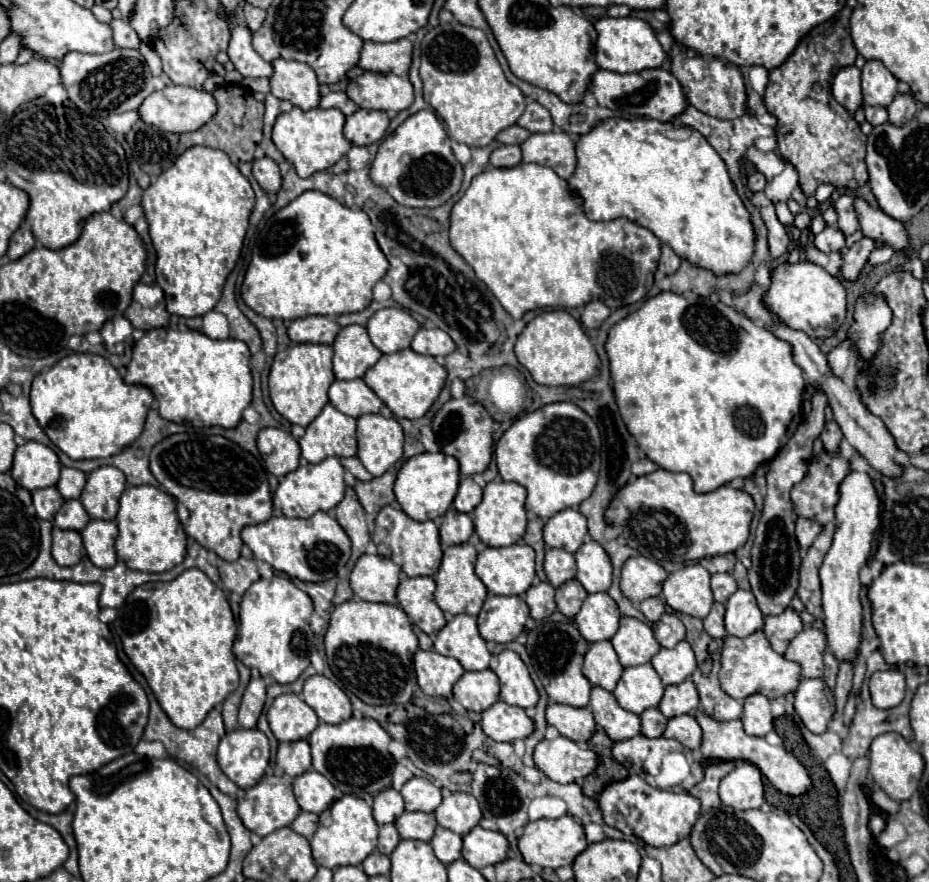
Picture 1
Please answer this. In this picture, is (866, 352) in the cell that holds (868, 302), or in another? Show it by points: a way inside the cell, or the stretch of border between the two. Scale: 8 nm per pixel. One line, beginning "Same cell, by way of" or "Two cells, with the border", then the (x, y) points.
Same cell, by way of (874, 327)

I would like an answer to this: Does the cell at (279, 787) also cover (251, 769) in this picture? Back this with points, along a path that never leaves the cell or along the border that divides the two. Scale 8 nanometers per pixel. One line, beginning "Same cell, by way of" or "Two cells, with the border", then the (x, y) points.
Two cells, with the border (243, 790), (247, 790), (248, 788), (255, 786), (258, 783), (258, 780), (260, 780), (260, 778), (265, 774)

